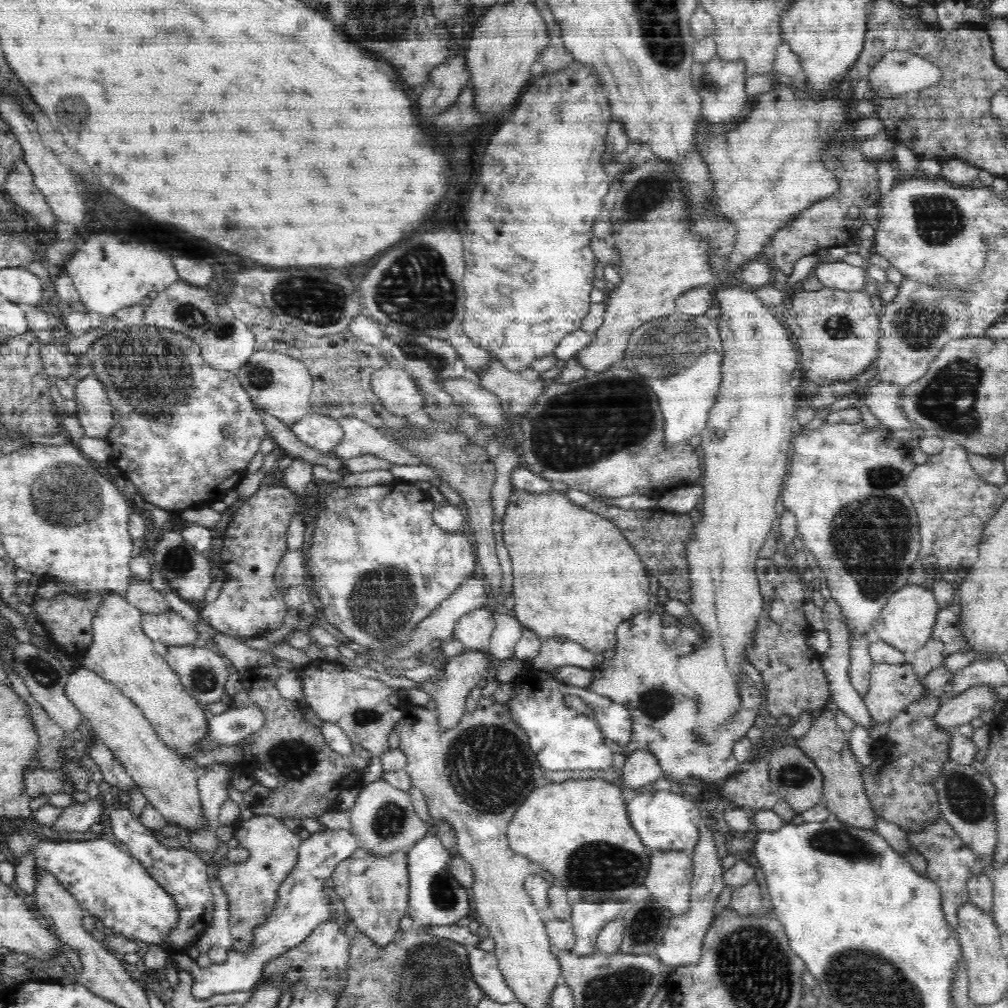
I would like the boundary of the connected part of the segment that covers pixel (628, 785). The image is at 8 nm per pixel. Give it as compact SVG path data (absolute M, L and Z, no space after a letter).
M634 750L627 756L621 768L622 786L627 797L638 792L642 786L652 784L663 777L657 758L649 750Z

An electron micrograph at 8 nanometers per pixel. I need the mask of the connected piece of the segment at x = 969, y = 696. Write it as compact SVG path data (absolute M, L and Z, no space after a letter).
M972 686L956 696L944 698L938 712L933 714L933 722L946 732L957 732L959 726L968 724L973 718L979 717L982 712L990 710L996 703L1002 702L996 698L995 689L989 686Z

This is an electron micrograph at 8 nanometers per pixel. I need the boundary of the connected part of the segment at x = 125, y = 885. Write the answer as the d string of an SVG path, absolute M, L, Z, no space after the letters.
M20 828L6 835L6 844L16 860L32 852L36 868L45 868L53 874L85 913L96 916L115 934L120 933L130 941L161 945L170 940L172 930L177 927L180 916L177 901L150 876L141 862L108 839L46 840L40 839L34 830Z

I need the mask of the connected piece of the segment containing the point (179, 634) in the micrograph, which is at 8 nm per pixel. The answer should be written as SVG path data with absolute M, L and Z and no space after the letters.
M174 610L160 614L144 613L141 627L146 636L153 641L159 640L168 647L193 646L199 635L196 627Z

